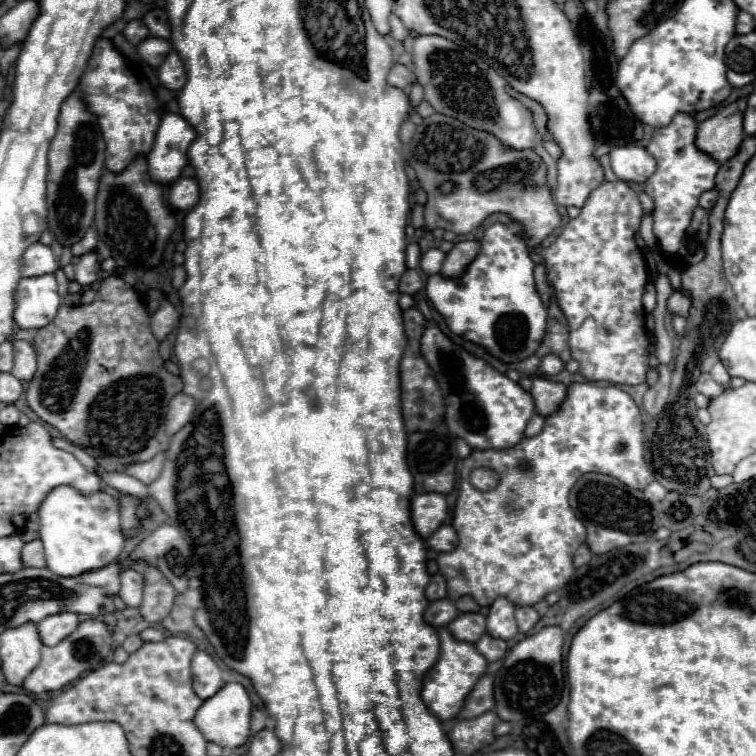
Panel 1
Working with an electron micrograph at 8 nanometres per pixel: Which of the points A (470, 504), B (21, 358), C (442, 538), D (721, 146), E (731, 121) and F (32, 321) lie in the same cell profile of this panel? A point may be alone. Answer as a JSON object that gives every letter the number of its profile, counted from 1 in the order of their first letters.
{"A":1,"B":2,"C":3,"D":4,"E":4,"F":5}

